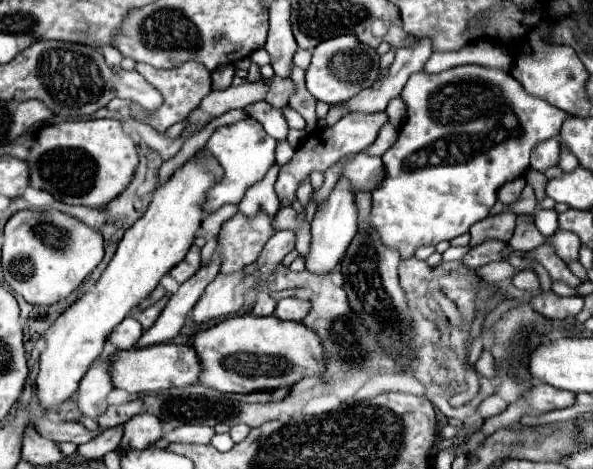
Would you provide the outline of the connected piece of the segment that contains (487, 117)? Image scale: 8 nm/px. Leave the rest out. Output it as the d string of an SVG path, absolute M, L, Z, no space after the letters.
M466 64L466 66L454 66L450 70L444 70L444 72L438 72L438 74L426 74L426 72L416 72L410 76L410 80L406 82L404 90L402 90L402 100L406 104L406 112L408 112L408 118L406 118L406 124L400 128L400 136L396 140L396 144L382 156L384 160L384 168L386 168L386 176L384 180L380 182L380 186L376 190L372 190L372 210L370 210L370 216L368 216L368 224L370 228L380 236L382 244L388 246L388 248L394 248L400 252L400 258L406 260L406 258L412 258L416 254L416 250L420 246L430 246L430 244L438 244L440 240L452 240L464 232L468 232L468 228L486 218L490 214L490 208L494 206L496 202L496 190L522 176L528 168L528 160L530 160L530 148L546 138L554 138L558 136L560 132L560 126L562 126L562 120L566 120L566 112L550 106L548 102L528 94L524 90L524 86L514 80L506 70L500 70L500 68L488 68L488 66L478 66L478 64Z

